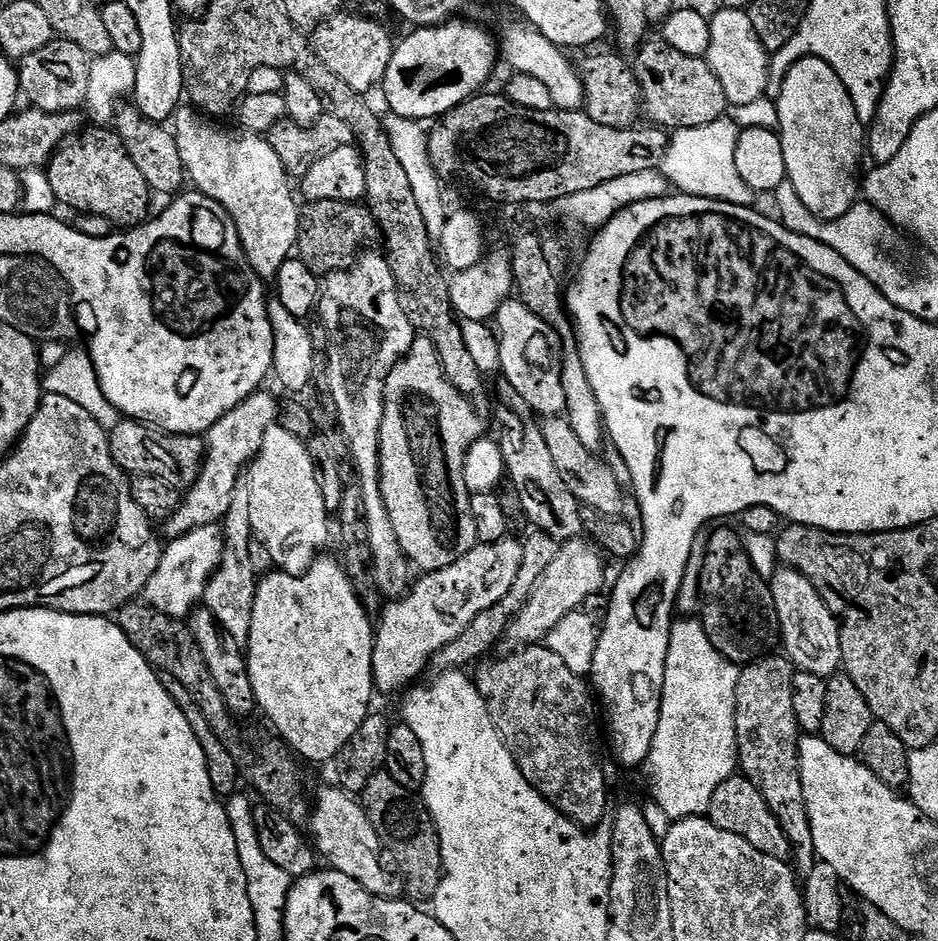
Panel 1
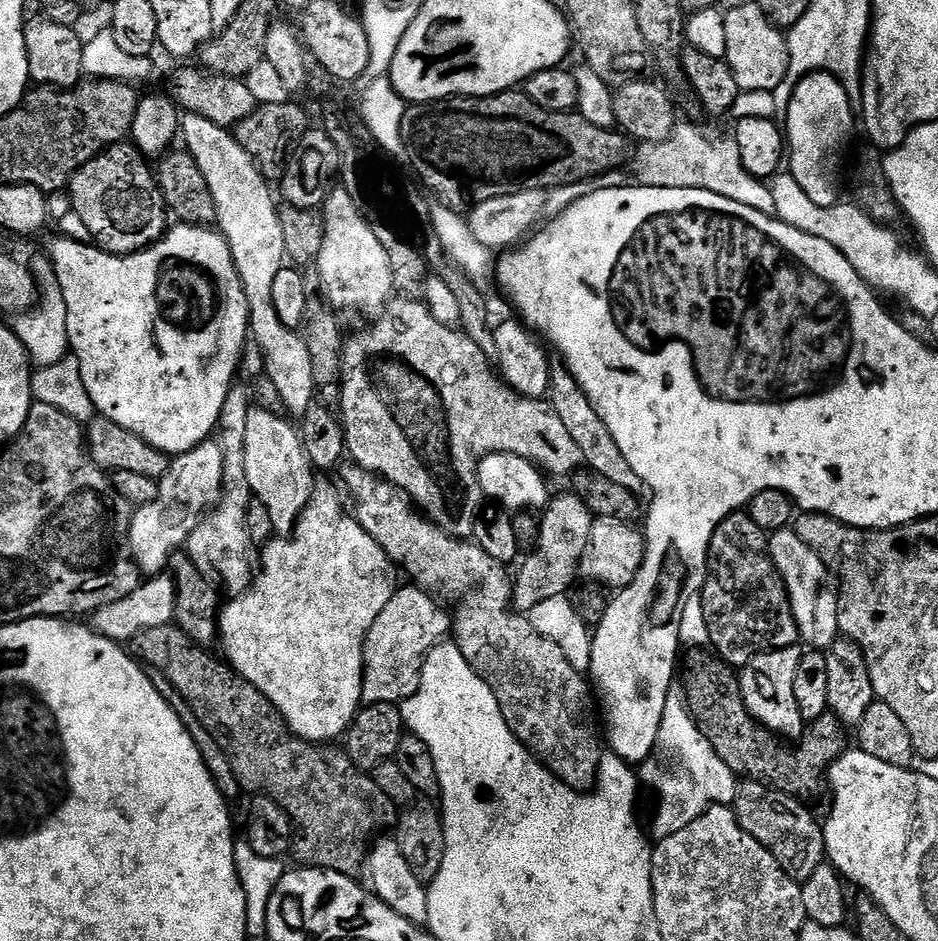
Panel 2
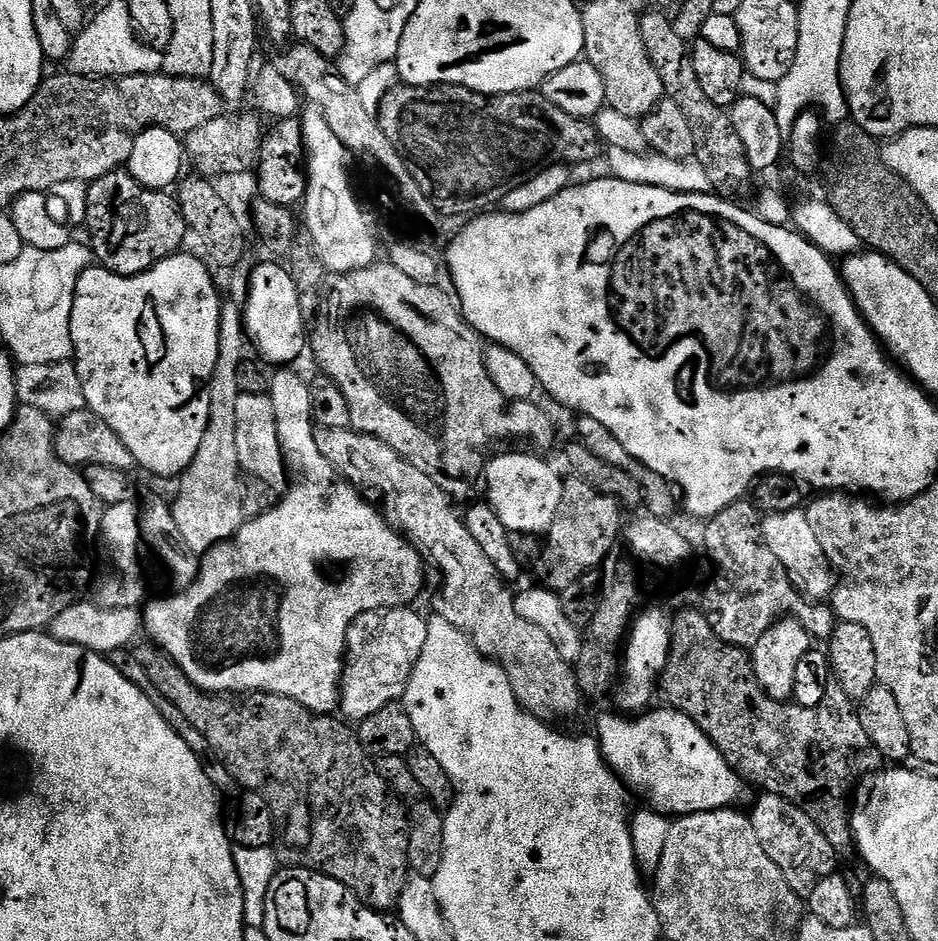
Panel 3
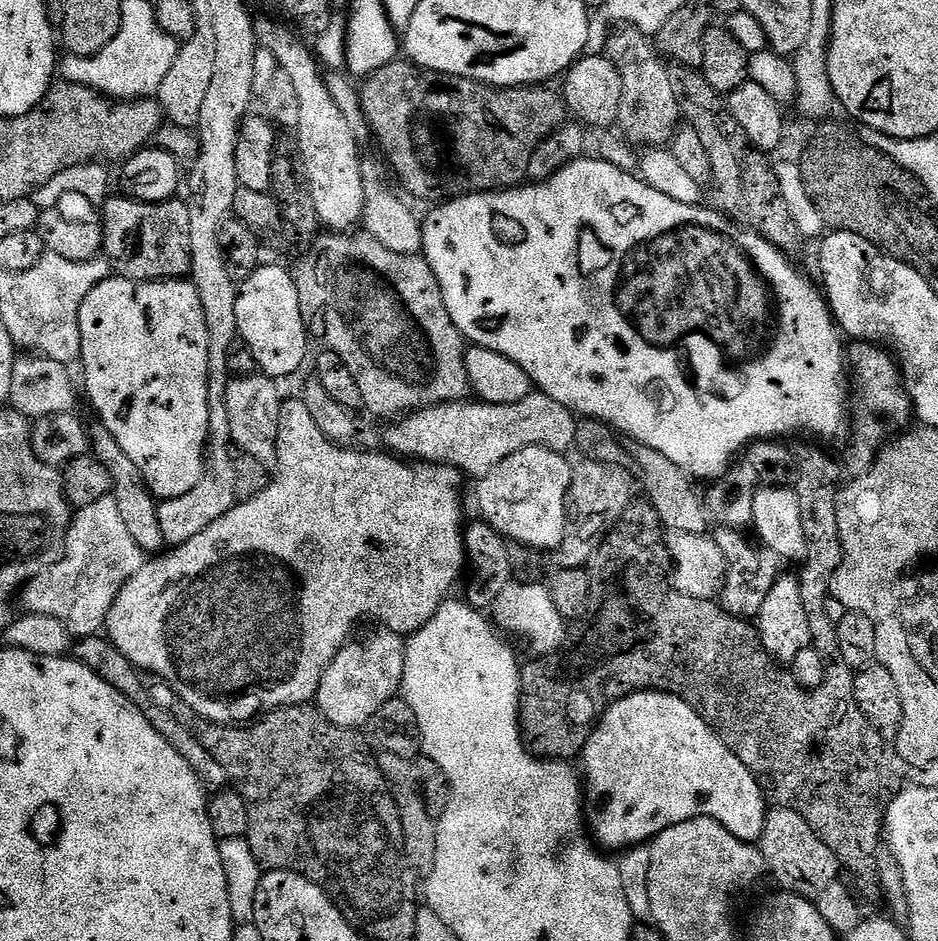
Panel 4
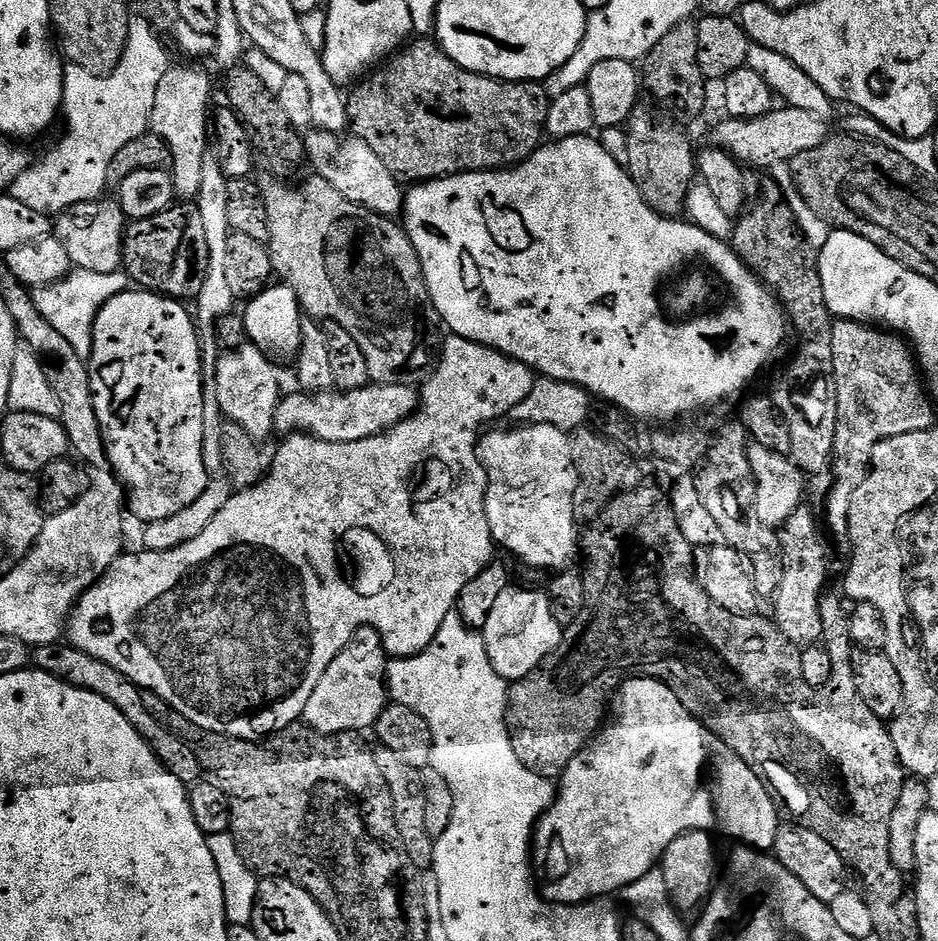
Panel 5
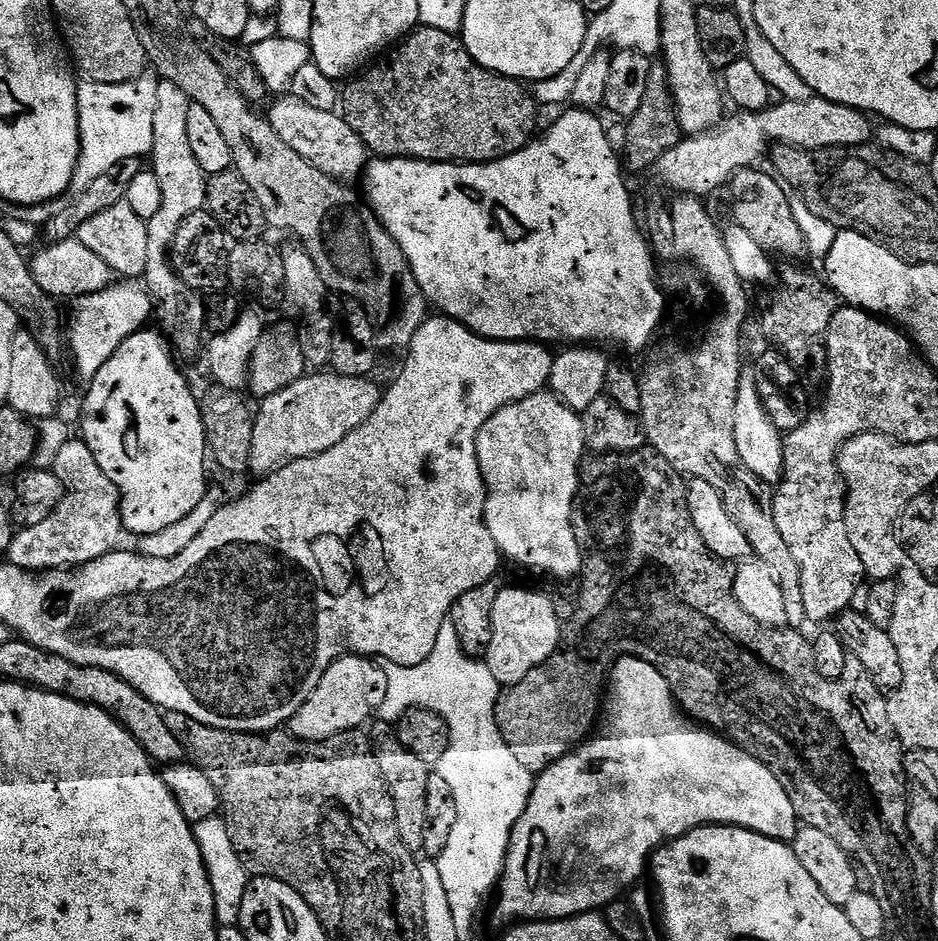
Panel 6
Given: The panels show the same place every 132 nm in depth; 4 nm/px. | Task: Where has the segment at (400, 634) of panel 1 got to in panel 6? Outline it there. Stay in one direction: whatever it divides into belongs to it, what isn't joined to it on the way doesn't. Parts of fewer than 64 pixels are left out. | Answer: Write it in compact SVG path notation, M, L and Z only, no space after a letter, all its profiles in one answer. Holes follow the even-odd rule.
M340 656L328 667L326 674L322 674L310 698L302 702L300 709L288 721L287 731L300 740L318 742L334 738L334 734L363 729L363 724L367 725L382 706L387 685L384 669L375 659L367 656Z

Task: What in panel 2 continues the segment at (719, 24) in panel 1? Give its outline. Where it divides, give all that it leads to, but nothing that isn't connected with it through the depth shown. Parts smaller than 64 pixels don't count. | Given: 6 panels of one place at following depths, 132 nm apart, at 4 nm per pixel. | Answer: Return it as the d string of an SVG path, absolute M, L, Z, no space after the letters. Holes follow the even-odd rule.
M749 2L746 6L738 6L738 10L724 12L724 21L726 22L726 54L723 59L732 67L740 91L775 92L782 78L786 78L786 70L790 66L787 35L772 24L770 18L766 18L766 14L754 2Z

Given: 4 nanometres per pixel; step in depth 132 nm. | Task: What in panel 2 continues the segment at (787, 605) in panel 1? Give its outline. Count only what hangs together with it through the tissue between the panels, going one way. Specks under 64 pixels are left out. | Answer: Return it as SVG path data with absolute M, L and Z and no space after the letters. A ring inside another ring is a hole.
M784 528L781 532L773 532L768 538L768 553L772 555L772 561L776 567L776 574L780 577L780 583L788 597L788 604L794 614L794 622L800 631L800 638L803 643L812 650L827 650L833 642L841 635L838 626L838 606L836 605L836 592L830 583L830 573L820 561L820 556L814 549L806 546L802 538L798 538L796 532L791 528Z

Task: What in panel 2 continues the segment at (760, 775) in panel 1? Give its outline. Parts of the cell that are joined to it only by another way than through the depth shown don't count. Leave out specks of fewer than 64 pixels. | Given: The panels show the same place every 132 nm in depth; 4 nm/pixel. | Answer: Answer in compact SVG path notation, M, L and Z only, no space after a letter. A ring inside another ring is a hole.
M799 647L774 648L771 652L758 654L738 672L740 697L744 699L749 715L757 724L788 742L799 740L806 727L802 714L798 714L798 702L794 699L794 674L798 671L801 655Z

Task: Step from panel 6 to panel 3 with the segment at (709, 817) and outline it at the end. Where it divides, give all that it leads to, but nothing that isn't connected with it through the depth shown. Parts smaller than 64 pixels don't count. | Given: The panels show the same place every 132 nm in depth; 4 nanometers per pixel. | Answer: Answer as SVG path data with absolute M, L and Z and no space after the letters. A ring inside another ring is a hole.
M653 707L643 714L615 714L604 716L596 724L594 735L600 742L604 762L620 777L625 788L636 792L649 809L669 818L689 816L695 812L713 812L719 808L732 808L740 800L740 775L726 762L726 758L710 742L710 738L684 712L677 708Z

